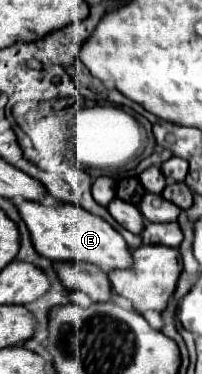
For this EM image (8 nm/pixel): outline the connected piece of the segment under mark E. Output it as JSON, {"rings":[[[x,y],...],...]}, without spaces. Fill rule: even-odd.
{"rings":[[[20,200],[16,208],[30,230],[34,250],[44,258],[50,258],[54,262],[90,262],[100,266],[102,270],[126,268],[132,264],[132,250],[126,246],[124,238],[106,220],[90,214],[82,206],[70,202],[46,206],[40,202]]]}

